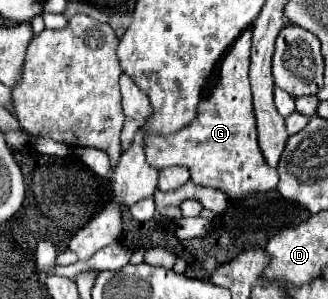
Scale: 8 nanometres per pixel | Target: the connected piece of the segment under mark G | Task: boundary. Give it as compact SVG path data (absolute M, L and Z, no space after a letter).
M245 29L237 41L231 45L231 49L225 53L221 65L219 65L219 81L213 87L211 95L207 95L203 101L199 101L197 117L191 121L191 125L183 127L177 133L169 135L147 135L143 139L145 147L145 157L147 163L153 165L155 169L165 169L165 167L187 167L191 171L191 181L195 185L205 185L219 189L227 193L229 197L243 197L247 193L259 193L259 191L271 191L279 183L277 169L271 169L257 145L257 125L255 125L255 113L253 113L253 103L251 103L251 85L249 85L249 53L251 53L251 29Z

